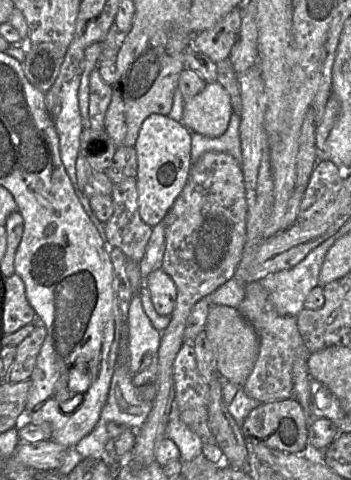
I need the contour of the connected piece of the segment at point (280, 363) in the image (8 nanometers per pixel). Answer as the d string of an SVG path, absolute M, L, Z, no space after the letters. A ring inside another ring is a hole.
M260 281L247 282L244 287L245 296L238 311L254 328L259 339L259 352L252 372L241 388L247 396L261 403L293 398L293 362L296 357L307 360L310 355L298 330L297 319L276 312Z

